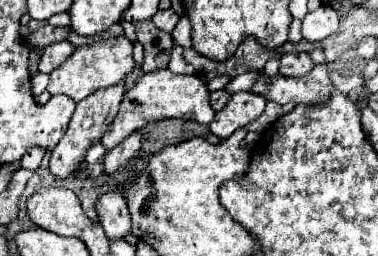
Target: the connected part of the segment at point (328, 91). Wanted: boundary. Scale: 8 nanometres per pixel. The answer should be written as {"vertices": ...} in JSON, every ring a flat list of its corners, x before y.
{"vertices":[[326,64,314,66,314,70,304,78,278,76,270,86,266,86,266,80,262,76,252,88,254,94,262,94,276,104,292,102,292,104,304,104,304,106,326,104,326,100,330,100,334,90,336,88,328,76]]}

